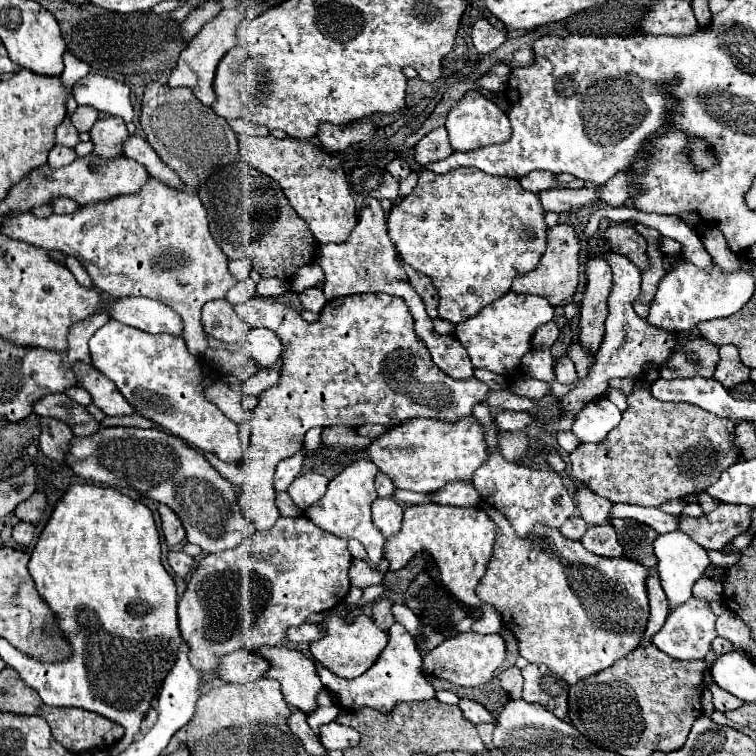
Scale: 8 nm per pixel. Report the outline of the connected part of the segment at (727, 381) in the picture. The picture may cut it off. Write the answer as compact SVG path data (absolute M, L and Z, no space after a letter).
M734 346L720 348L720 360L718 360L718 366L714 372L714 380L722 382L728 390L750 380L750 368L746 368L740 362L738 348L734 348Z

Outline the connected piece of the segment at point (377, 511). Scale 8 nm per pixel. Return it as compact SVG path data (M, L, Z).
M376 498L372 502L372 520L382 530L384 538L390 538L400 530L404 508L394 498Z

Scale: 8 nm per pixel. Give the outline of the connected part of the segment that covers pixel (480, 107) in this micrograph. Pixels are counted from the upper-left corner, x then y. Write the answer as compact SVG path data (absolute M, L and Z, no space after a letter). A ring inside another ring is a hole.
M476 90L466 92L462 100L458 100L458 104L450 110L446 118L446 128L448 128L450 144L454 150L474 150L488 144L504 144L512 136L508 116Z

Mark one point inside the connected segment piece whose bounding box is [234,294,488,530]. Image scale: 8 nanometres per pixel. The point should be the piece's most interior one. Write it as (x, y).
(371, 368)

